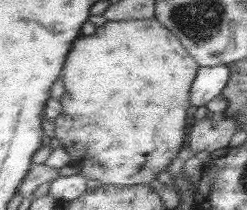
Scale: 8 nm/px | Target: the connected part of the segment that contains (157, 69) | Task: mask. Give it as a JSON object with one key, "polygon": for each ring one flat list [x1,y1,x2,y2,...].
{"polygon":[[154,18,106,21,103,25,96,27,92,35,80,35,70,44,63,66,58,74,64,92,58,100,60,103,59,114,52,120,54,137,59,140,60,147,69,155,68,164,77,168,78,174,85,180,97,180,99,184,105,186,148,185,149,182,153,182,159,172,167,170,167,165,177,156,177,152,185,147,186,131,190,124,190,119,187,116,187,108,190,106,188,95,198,67,198,64,185,52,177,37]]}

